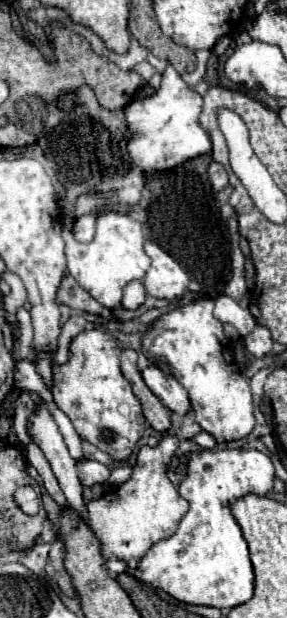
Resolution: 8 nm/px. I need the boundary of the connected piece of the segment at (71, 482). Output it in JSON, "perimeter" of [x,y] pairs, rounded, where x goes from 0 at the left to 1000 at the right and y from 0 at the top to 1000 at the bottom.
{"perimeter":[[[153,652],[139,659],[125,659],[118,672],[105,675],[98,697],[118,707],[118,714],[139,720],[139,727],[153,730],[153,736],[237,807],[237,817],[279,837],[300,837],[300,817],[286,807],[286,782],[272,775],[265,746],[244,739],[237,723],[202,697],[202,688],[181,678],[181,672]]]}

